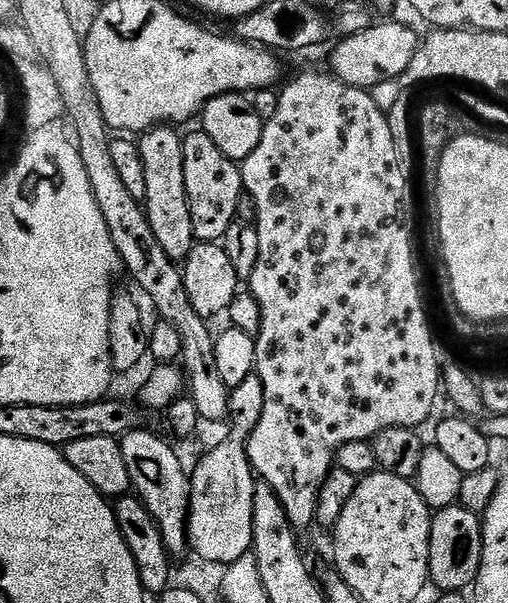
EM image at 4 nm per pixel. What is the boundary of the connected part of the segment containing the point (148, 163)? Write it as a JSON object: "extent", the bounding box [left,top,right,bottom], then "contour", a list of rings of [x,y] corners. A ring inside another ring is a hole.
{"extent":[139,126,197,262],"contour":[[[157,126],[149,129],[139,137],[140,157],[142,158],[142,170],[146,170],[146,198],[143,206],[148,213],[150,230],[154,230],[154,238],[158,238],[162,250],[174,261],[183,262],[190,254],[192,245],[197,243],[194,234],[194,222],[190,222],[190,206],[186,198],[186,170],[182,170],[182,146],[184,141],[181,133],[175,132],[172,126]]]}

